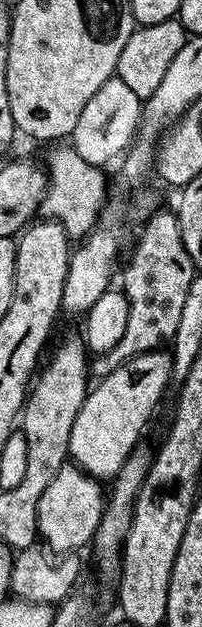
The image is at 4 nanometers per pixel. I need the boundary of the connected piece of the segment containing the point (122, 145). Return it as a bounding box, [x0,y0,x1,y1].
[69,77,141,169]

